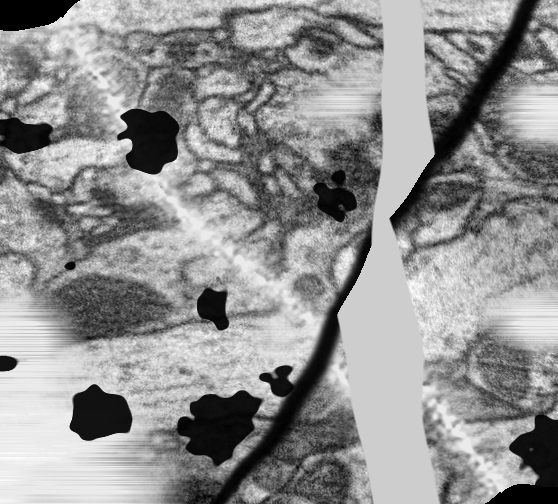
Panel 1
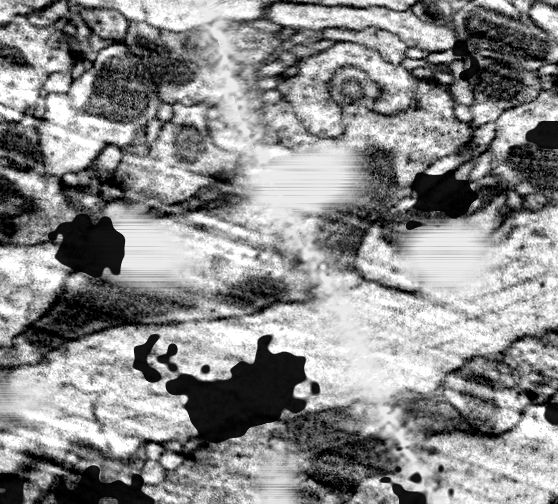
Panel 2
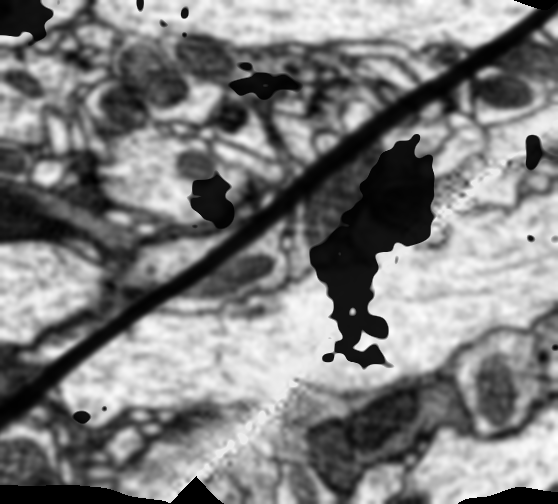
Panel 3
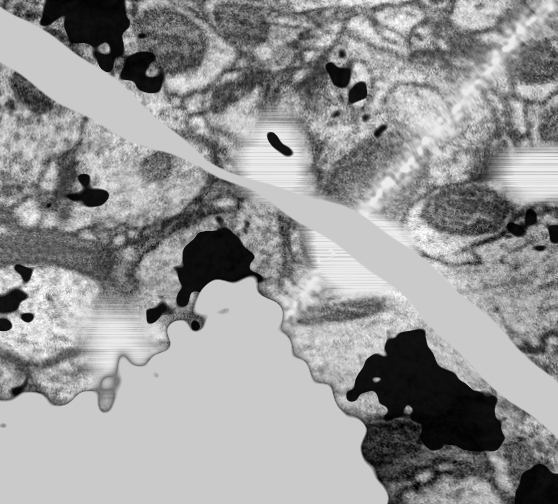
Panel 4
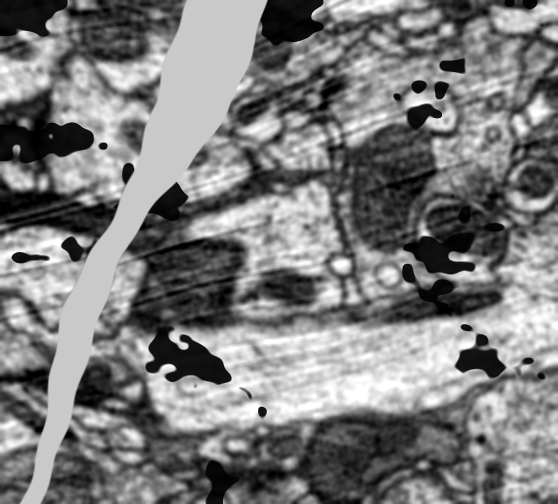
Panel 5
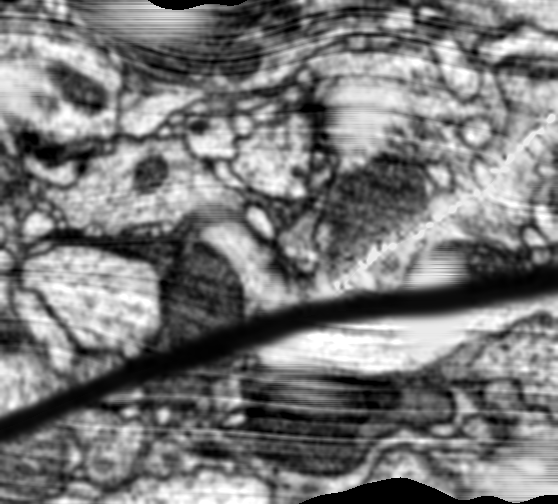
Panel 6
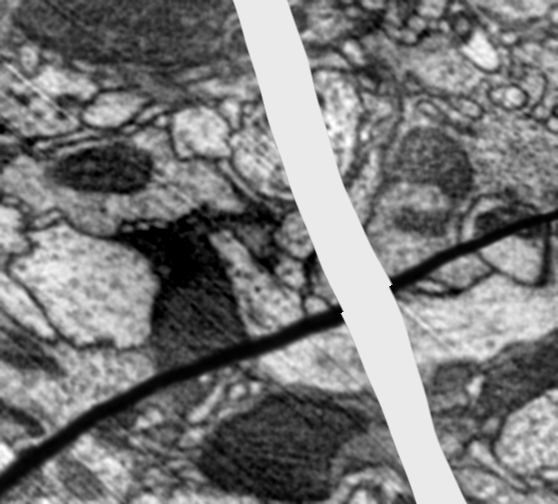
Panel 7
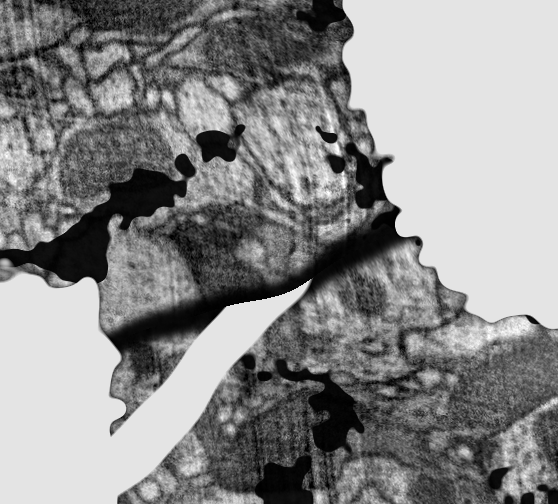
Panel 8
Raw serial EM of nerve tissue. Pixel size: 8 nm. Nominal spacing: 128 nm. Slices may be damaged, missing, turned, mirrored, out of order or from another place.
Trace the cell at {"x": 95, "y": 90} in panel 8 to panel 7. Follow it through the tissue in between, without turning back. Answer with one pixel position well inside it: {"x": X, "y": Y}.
{"x": 114, "y": 109}

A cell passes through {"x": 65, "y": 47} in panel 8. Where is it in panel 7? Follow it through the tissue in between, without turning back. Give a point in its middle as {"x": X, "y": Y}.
{"x": 30, "y": 55}

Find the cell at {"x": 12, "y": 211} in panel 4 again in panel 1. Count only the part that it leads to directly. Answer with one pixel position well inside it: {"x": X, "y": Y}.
{"x": 90, "y": 120}

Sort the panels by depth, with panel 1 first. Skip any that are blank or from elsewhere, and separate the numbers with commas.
1, 2, 3, 4, 5, 6, 7, 8

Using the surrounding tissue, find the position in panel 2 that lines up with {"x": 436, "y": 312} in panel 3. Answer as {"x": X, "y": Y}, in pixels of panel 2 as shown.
{"x": 427, "y": 349}

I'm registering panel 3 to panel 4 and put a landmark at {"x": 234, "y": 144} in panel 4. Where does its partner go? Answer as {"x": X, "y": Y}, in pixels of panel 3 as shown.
{"x": 256, "y": 159}

